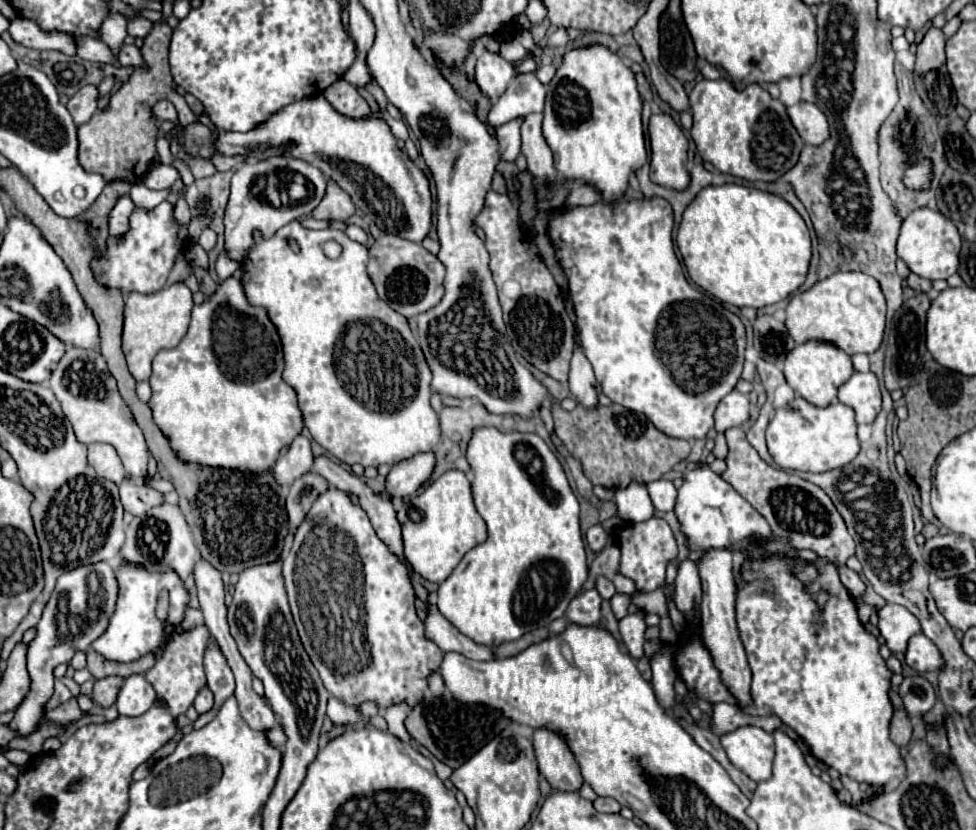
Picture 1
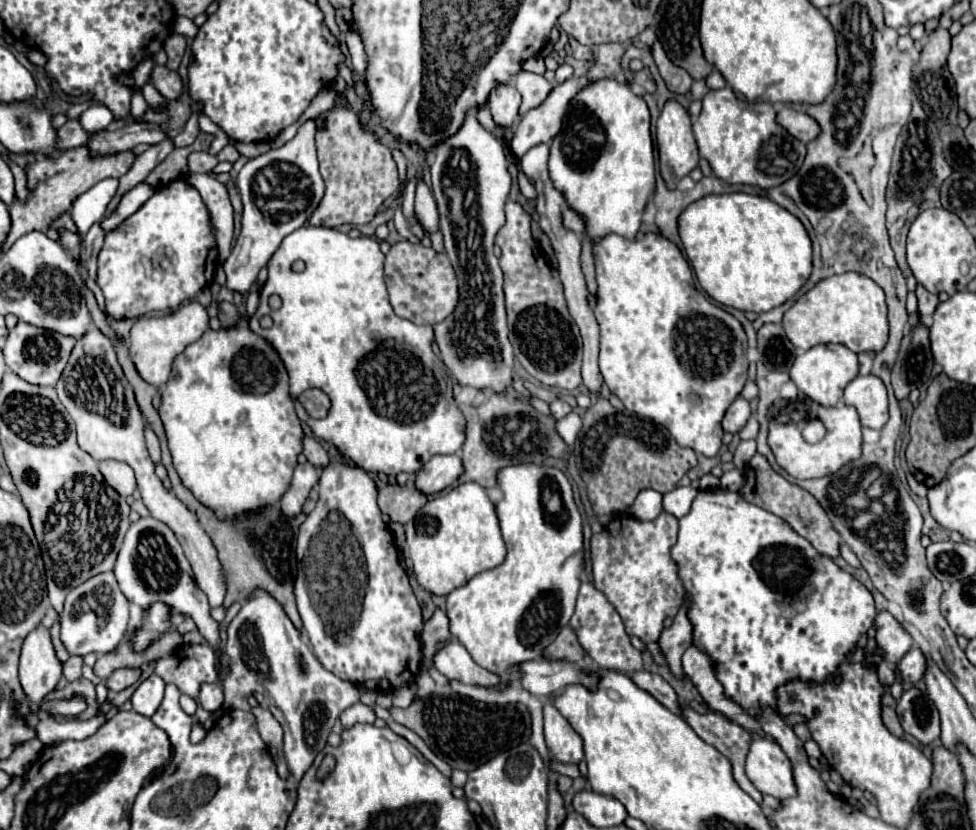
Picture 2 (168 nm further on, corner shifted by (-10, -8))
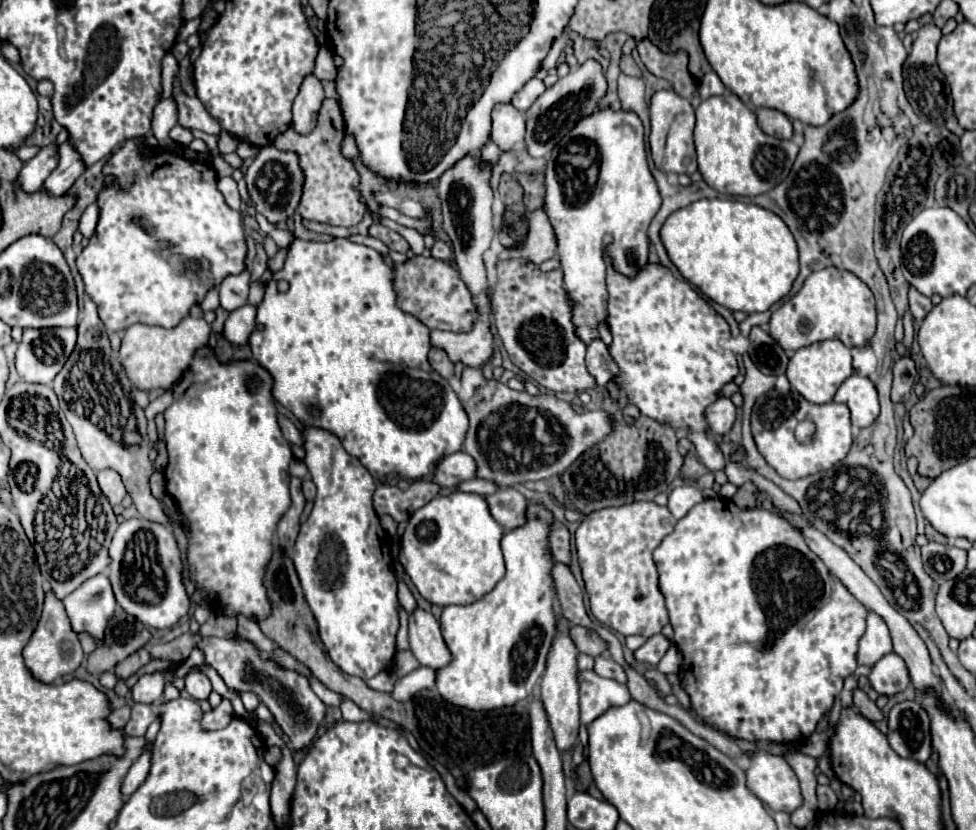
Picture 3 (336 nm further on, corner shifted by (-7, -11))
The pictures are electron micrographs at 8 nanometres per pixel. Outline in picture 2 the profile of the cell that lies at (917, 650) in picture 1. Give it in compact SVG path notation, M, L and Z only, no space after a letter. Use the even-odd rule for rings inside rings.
M913 647L901 661L899 661L899 675L903 683L917 683L923 679L923 673L927 671L927 659L923 657L923 651Z

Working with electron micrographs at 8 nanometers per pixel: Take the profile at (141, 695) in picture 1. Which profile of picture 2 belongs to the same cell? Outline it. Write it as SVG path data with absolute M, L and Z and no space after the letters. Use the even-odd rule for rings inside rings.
M151 675L147 677L133 693L131 703L133 703L133 711L143 715L143 717L153 717L155 711L159 709L161 701L163 701L163 689L165 683L161 677Z

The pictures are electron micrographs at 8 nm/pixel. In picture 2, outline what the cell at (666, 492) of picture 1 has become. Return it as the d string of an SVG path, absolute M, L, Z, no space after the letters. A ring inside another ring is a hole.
M675 487L673 491L663 495L663 511L675 517L683 517L689 513L695 495L697 491L693 487Z

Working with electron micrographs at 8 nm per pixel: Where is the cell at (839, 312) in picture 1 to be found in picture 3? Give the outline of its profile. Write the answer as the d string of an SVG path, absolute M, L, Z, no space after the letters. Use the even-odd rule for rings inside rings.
M834 266L812 272L804 280L802 288L776 312L772 312L768 332L786 352L796 352L798 348L830 338L838 338L848 348L864 346L876 332L874 294L852 272L840 272Z

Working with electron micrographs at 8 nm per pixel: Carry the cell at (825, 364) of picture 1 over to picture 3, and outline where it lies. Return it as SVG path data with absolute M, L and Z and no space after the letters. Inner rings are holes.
M824 340L824 342L816 342L800 348L790 358L788 370L786 370L786 376L792 388L796 388L806 400L812 400L812 404L832 402L838 386L852 374L854 374L854 368L852 368L850 348L846 348L840 340Z

